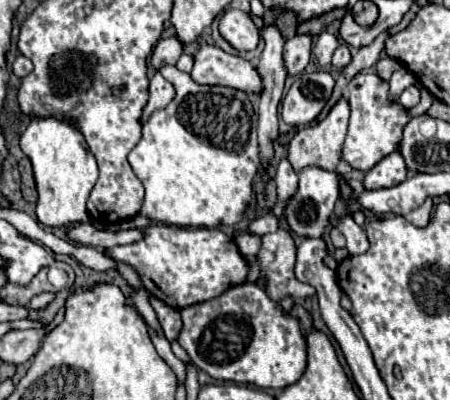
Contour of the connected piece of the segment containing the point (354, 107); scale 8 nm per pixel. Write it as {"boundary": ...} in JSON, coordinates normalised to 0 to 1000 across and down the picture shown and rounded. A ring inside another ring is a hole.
{"boundary":[[[798,183],[771,213],[771,253],[780,268],[780,303],[771,348],[762,358],[762,398],[784,423],[820,428],[851,393],[882,378],[896,343],[896,318],[913,293],[940,288],[958,268],[962,238],[949,223],[936,223],[936,258],[918,273],[900,273],[864,243],[864,208],[847,203],[833,183]]]}

